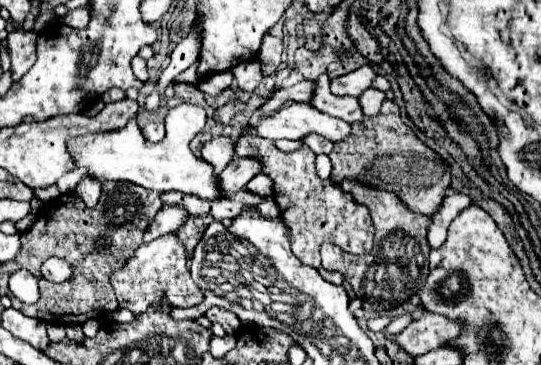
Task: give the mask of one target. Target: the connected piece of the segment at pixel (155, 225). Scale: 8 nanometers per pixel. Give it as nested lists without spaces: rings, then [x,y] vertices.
[[[171,204],[171,206],[163,206],[155,218],[149,222],[149,228],[145,230],[143,242],[151,242],[159,236],[165,234],[177,234],[179,228],[187,222],[189,212],[185,210],[185,206],[181,204]]]

